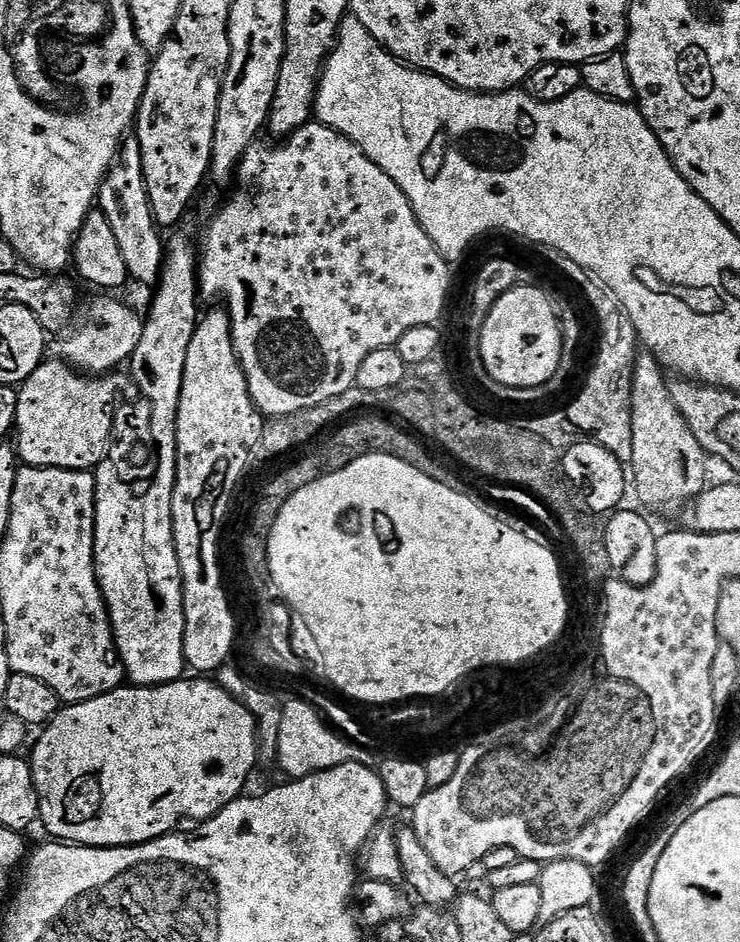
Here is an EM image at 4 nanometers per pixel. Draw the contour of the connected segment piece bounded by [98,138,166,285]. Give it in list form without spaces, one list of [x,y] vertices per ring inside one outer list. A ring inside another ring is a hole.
[[[125,139],[116,163],[100,186],[98,208],[106,214],[106,218],[110,218],[110,226],[114,226],[114,234],[118,234],[118,246],[122,246],[122,258],[126,258],[129,277],[140,284],[155,285],[166,259],[166,240],[164,244],[156,214],[152,209],[139,140]]]

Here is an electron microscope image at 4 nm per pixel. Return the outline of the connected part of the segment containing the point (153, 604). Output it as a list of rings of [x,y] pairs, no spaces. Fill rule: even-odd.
[[[164,448],[164,472],[160,472],[160,480],[148,480],[148,484],[140,484],[140,480],[120,480],[120,472],[111,472],[100,466],[94,472],[96,478],[96,577],[100,580],[100,589],[104,601],[108,603],[108,616],[112,619],[112,632],[116,635],[116,651],[124,664],[127,679],[136,686],[155,686],[171,684],[173,680],[185,675],[184,635],[186,634],[186,614],[184,613],[184,578],[180,575],[180,556],[176,553],[176,533],[178,521],[174,515],[172,495],[176,489],[176,448]]]

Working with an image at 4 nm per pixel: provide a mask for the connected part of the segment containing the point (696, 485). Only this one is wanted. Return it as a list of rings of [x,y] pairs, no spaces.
[[[642,354],[637,357],[632,379],[634,450],[630,476],[634,481],[634,492],[636,488],[645,509],[664,508],[667,504],[680,504],[683,500],[695,501],[709,483],[709,453],[704,451],[698,438],[694,438],[686,418],[682,418],[672,397],[669,381],[664,381],[664,375],[665,369],[655,356]]]

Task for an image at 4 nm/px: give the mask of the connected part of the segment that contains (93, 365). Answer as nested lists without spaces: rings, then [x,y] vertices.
[[[96,300],[88,308],[84,324],[77,323],[63,337],[60,344],[59,359],[69,363],[77,370],[88,374],[108,374],[120,363],[131,361],[134,350],[140,345],[144,320],[136,317],[132,308],[127,308],[120,300]]]

